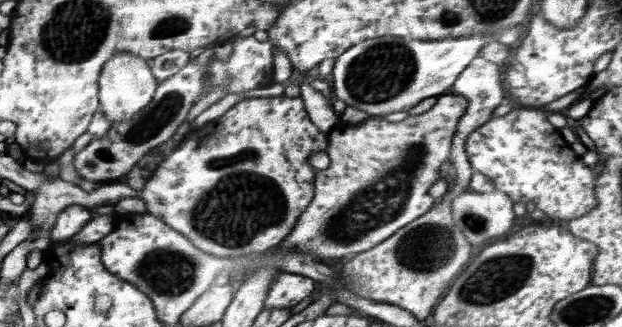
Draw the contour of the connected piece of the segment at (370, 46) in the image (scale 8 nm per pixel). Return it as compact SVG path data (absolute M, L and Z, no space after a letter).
M474 34L473 36L462 36L460 38L443 38L442 40L427 40L427 41L417 41L412 38L406 37L378 37L378 38L371 38L364 42L359 42L354 46L345 50L339 58L334 60L334 67L333 67L333 83L332 83L332 96L333 98L339 98L343 100L347 106L354 106L354 108L358 108L358 110L362 110L362 112L367 112L370 117L374 116L384 116L384 114L392 114L392 112L402 112L402 111L409 111L413 106L416 106L421 100L425 98L430 98L431 96L436 95L444 95L452 88L454 82L458 78L458 75L462 72L462 70L466 69L466 66L474 60L474 58L479 57L480 49L486 43L490 41L498 40L496 36L490 34Z

